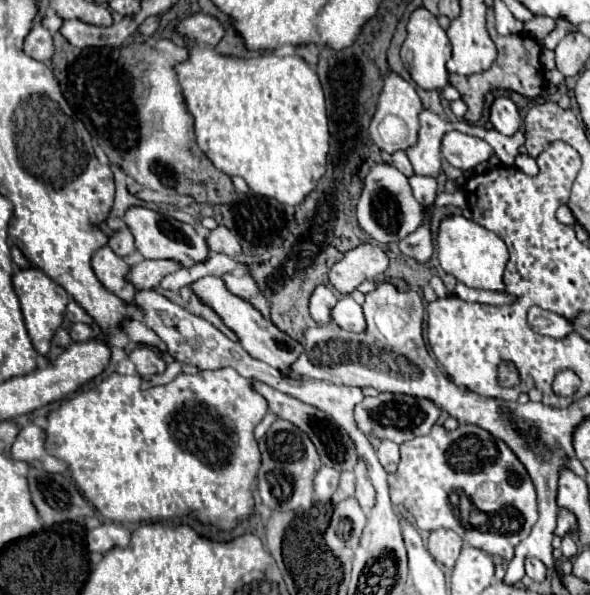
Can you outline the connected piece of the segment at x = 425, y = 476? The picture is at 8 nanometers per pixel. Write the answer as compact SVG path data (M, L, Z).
M435 424L427 436L403 442L399 468L395 474L389 474L389 488L393 504L405 506L413 514L417 528L425 532L449 528L467 544L481 548L487 554L497 554L507 562L513 558L517 544L529 536L533 524L537 522L535 488L525 466L505 442L493 438L487 430L473 424L463 424L453 432Z

